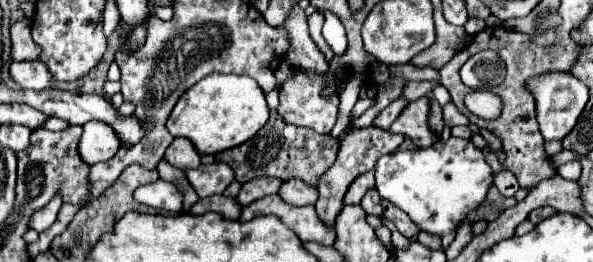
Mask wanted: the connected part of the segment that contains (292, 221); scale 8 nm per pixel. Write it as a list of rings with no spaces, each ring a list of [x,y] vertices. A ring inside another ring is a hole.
[[[278,195],[262,197],[242,209],[240,219],[250,221],[258,215],[270,215],[274,213],[282,223],[286,223],[302,241],[316,241],[322,245],[334,245],[336,233],[330,231],[316,215],[316,209],[312,205],[308,207],[294,207],[284,203]]]

